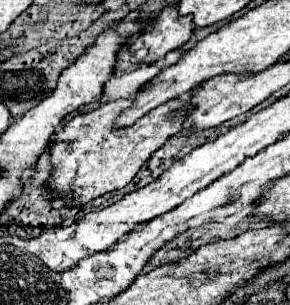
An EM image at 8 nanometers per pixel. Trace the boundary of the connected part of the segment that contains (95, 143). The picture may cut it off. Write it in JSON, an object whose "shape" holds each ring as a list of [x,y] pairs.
{"shape":[[[196,89],[184,93],[182,97],[162,103],[158,109],[152,109],[152,113],[146,113],[130,127],[116,127],[114,121],[124,109],[128,109],[134,103],[134,97],[104,103],[94,111],[80,113],[74,119],[70,119],[66,127],[60,133],[56,133],[56,141],[50,149],[54,169],[48,181],[56,197],[64,199],[68,207],[78,207],[104,193],[128,185],[138,173],[138,169],[144,165],[144,161],[158,147],[162,147],[168,137],[182,131],[184,117],[194,111],[194,105],[190,105],[190,95],[194,95],[194,91]]]}

